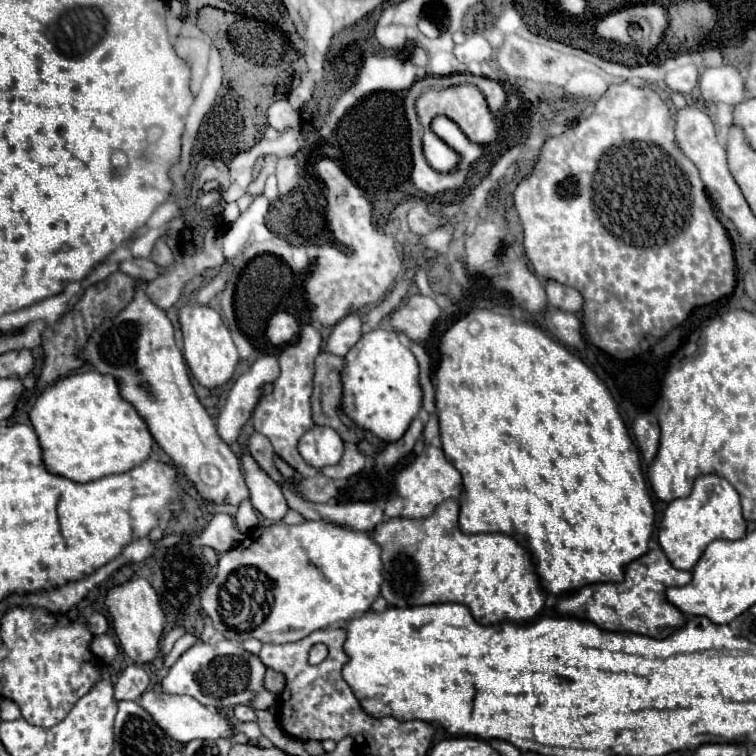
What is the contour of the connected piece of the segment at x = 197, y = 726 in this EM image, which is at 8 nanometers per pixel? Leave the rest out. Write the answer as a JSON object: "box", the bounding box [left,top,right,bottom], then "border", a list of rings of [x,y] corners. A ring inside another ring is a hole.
{"box":[139,692,235,744],"border":[[[145,692],[139,700],[139,704],[153,716],[153,720],[159,724],[165,734],[169,734],[173,740],[187,744],[191,740],[219,740],[219,738],[233,738],[235,726],[233,722],[221,714],[215,708],[203,706],[201,702],[193,700],[191,696],[171,696],[165,692]]]}

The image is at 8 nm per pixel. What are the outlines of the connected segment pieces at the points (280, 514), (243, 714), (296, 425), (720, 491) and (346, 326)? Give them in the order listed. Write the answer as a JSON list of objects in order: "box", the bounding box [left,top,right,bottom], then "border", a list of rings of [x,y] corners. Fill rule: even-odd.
[{"box":[243,452,289,522],"border":[[[249,452],[243,454],[243,468],[245,468],[245,482],[251,492],[251,504],[253,508],[271,522],[281,522],[285,518],[285,512],[289,512],[287,500],[277,486],[275,480],[271,480],[259,464],[251,458]]]},{"box":[235,704,257,722],"border":[[[239,704],[239,706],[235,706],[235,718],[239,720],[239,722],[257,722],[257,714],[255,714],[255,710],[251,708],[251,706],[247,706],[247,704]]]},{"box":[253,324,365,480],"border":[[[311,324],[303,326],[299,332],[299,338],[295,344],[287,346],[281,354],[279,354],[279,366],[281,366],[281,374],[273,384],[273,392],[261,396],[259,404],[253,410],[253,428],[257,432],[261,432],[263,436],[269,438],[269,442],[273,444],[273,450],[295,470],[301,472],[301,476],[315,476],[317,472],[323,472],[327,478],[333,480],[341,480],[341,478],[349,478],[353,474],[359,474],[365,468],[365,456],[363,454],[351,454],[349,462],[339,462],[335,466],[327,466],[323,470],[315,470],[311,466],[307,466],[303,462],[303,458],[297,452],[297,440],[313,426],[311,420],[311,406],[309,406],[309,396],[313,390],[313,360],[315,356],[321,352],[321,334],[317,332],[317,328],[313,328]]]},{"box":[659,474,747,570],"border":[[[703,474],[695,480],[691,496],[667,506],[659,526],[659,544],[675,568],[691,570],[713,540],[739,540],[745,530],[747,522],[741,514],[737,490],[723,476]]]},{"box":[323,314,361,356],"border":[[[349,314],[339,324],[333,326],[329,338],[323,344],[323,350],[335,356],[345,356],[347,350],[361,338],[361,316]]]}]

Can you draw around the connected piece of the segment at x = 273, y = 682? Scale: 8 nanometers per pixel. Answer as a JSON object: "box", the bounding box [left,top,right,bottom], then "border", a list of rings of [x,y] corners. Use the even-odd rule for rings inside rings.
{"box":[263,668,285,694],"border":[[[267,668],[265,678],[263,678],[263,686],[271,694],[281,694],[285,688],[285,676],[281,676],[281,672],[273,672],[271,668]]]}

